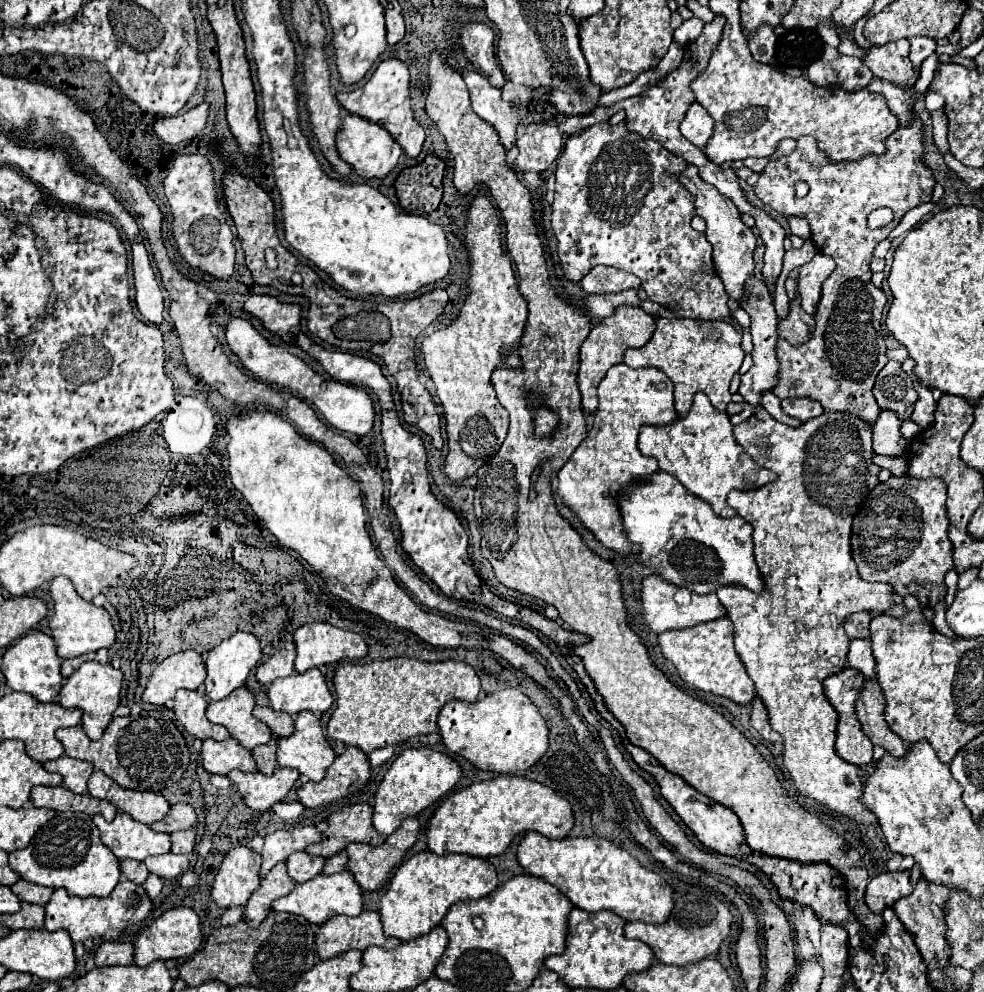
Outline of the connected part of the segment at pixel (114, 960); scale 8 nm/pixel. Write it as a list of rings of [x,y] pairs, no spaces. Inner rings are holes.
[[[102,942],[94,954],[96,966],[114,966],[114,964],[132,964],[132,944],[122,942]]]

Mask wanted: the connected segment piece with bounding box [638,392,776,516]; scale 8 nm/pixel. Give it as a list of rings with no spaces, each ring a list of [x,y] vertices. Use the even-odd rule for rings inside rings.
[[[702,392],[694,396],[694,404],[686,418],[676,418],[672,424],[660,428],[642,426],[638,448],[644,456],[656,458],[660,470],[672,474],[688,492],[706,500],[718,516],[732,516],[732,508],[726,504],[730,490],[754,490],[776,480],[772,470],[754,464],[736,442],[730,416],[718,412]]]

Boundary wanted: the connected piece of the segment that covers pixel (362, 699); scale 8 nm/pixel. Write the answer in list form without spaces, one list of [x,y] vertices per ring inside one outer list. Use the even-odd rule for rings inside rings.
[[[390,658],[390,660],[376,660],[368,664],[354,664],[342,662],[334,672],[334,686],[336,686],[336,708],[328,722],[328,738],[340,740],[346,746],[356,746],[362,752],[372,752],[376,748],[402,744],[404,740],[420,734],[438,732],[438,712],[450,700],[466,700],[474,702],[480,692],[480,680],[472,666],[466,662],[420,662],[416,658]]]

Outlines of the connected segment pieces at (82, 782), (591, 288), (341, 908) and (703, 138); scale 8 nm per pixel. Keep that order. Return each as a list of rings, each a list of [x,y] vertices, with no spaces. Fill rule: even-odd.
[[[60,756],[58,760],[44,762],[44,768],[48,772],[58,772],[62,776],[62,786],[76,792],[76,794],[86,794],[86,782],[90,774],[94,772],[94,766],[88,762],[80,762],[68,756]]]
[[[594,266],[584,280],[580,282],[580,286],[584,288],[584,292],[588,294],[616,294],[628,288],[638,288],[636,276],[622,272],[622,270],[614,270],[608,266]]]
[[[336,872],[330,876],[320,874],[320,876],[312,878],[310,882],[296,884],[290,894],[276,898],[272,902],[272,910],[304,916],[310,924],[322,924],[338,914],[358,916],[362,912],[362,890],[356,886],[356,880],[354,880],[354,876],[350,876],[350,872]]]
[[[692,104],[686,112],[684,122],[680,124],[680,132],[684,134],[684,138],[688,142],[692,142],[694,146],[698,146],[700,150],[704,150],[708,138],[714,132],[714,120],[708,116],[708,112],[700,106],[700,104]]]

